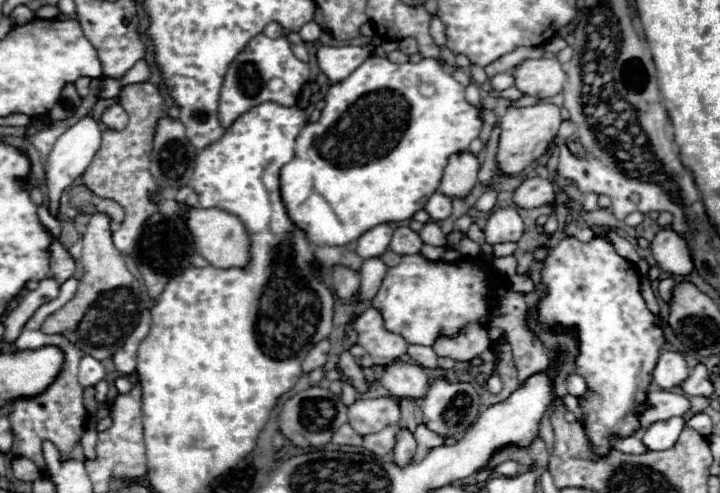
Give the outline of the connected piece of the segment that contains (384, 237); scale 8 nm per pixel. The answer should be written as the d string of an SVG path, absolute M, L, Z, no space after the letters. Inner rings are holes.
M379 224L379 226L367 230L367 232L357 240L355 252L357 252L361 258L381 256L381 254L385 254L385 250L389 248L391 236L393 236L393 228L391 228L389 224Z

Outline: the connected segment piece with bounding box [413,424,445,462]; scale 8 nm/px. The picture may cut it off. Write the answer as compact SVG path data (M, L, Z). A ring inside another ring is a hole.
M419 424L413 432L415 440L417 440L417 452L413 456L413 462L421 462L423 454L427 454L427 450L433 450L437 446L443 446L445 440L439 434L433 434L431 430L427 430L423 424Z

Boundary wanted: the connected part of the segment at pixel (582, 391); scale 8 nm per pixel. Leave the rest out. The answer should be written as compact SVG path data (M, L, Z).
M569 376L569 394L575 398L583 398L589 392L589 386L585 382L585 378L581 376Z

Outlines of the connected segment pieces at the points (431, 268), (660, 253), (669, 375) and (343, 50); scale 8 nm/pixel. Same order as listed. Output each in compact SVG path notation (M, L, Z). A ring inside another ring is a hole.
M407 254L401 256L397 266L387 270L381 288L373 298L373 306L377 306L385 318L385 330L401 334L407 344L433 346L439 336L455 338L469 324L489 328L497 304L493 292L497 286L505 284L507 276L493 270L481 256L445 262L427 260L421 254Z
M663 228L651 242L651 252L657 264L673 274L689 274L693 270L687 242L671 228Z
M663 350L659 354L657 366L653 370L653 382L659 388L671 390L671 388L679 386L687 376L689 376L689 368L685 364L685 358L679 352Z
M319 46L317 64L331 82L341 82L373 54L373 46Z

